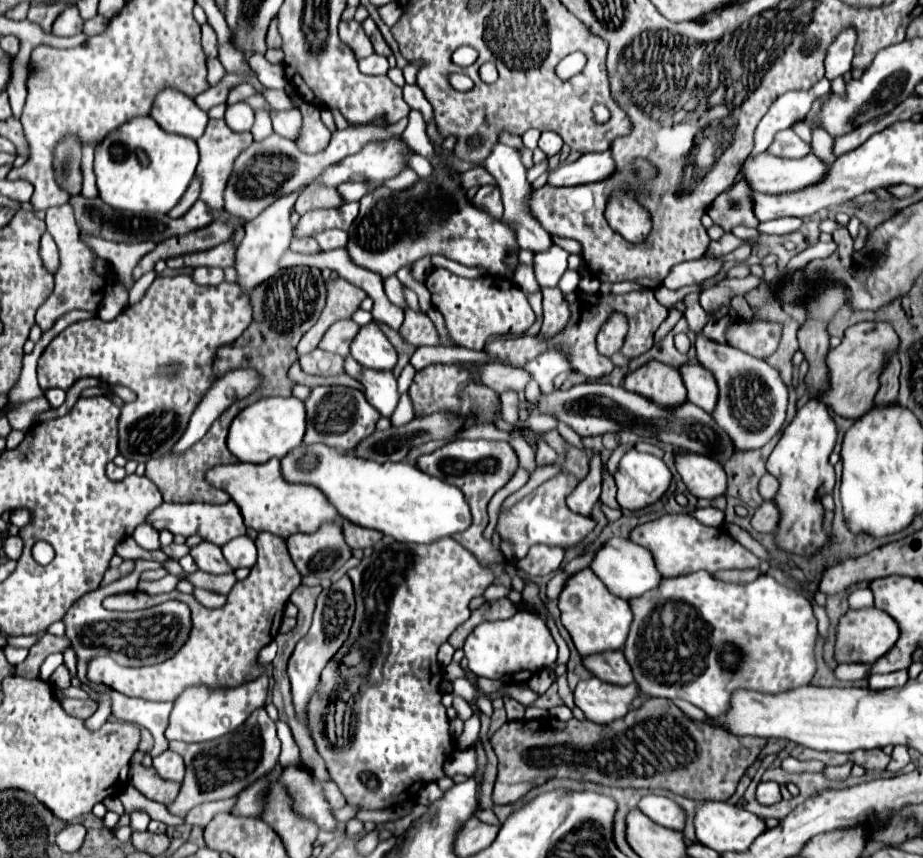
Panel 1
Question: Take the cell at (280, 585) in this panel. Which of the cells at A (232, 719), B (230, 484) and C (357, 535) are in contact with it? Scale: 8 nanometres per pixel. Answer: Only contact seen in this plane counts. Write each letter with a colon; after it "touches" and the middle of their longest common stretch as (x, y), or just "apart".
A: touches (218, 688)
B: touches (273, 534)
C: apart

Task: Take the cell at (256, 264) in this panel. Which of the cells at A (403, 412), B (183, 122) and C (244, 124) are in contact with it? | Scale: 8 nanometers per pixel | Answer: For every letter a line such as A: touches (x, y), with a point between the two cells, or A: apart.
A: apart
B: apart
C: apart

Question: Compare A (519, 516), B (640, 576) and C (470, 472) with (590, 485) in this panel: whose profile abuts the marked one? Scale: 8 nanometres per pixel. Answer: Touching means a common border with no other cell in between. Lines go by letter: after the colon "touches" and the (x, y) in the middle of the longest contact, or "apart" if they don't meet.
A: touches (569, 507)
B: apart
C: apart

